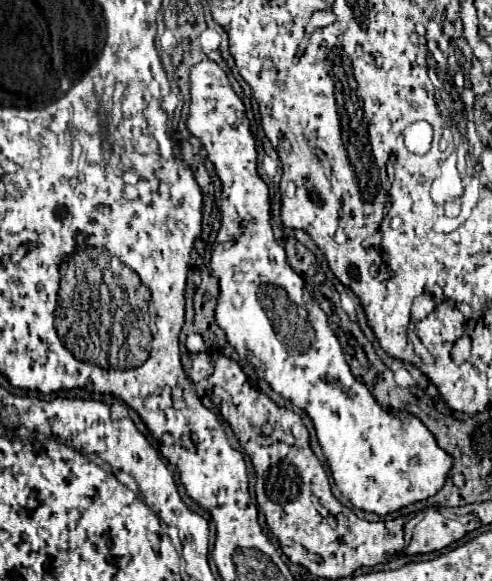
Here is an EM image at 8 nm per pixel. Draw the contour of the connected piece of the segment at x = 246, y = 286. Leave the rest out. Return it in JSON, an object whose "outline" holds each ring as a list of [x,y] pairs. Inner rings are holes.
{"outline":[[[204,59],[190,69],[190,113],[186,127],[202,141],[208,159],[214,163],[216,175],[222,181],[222,225],[214,241],[208,269],[220,285],[216,323],[226,333],[228,343],[236,349],[242,361],[250,361],[256,367],[258,377],[264,379],[278,395],[288,397],[292,405],[308,413],[316,427],[318,443],[332,471],[332,479],[354,507],[376,515],[388,515],[436,495],[446,483],[452,457],[438,447],[434,435],[418,417],[396,417],[382,411],[366,385],[358,383],[350,373],[342,347],[328,327],[324,311],[320,307],[312,307],[312,311],[304,309],[304,279],[286,263],[284,247],[276,243],[270,227],[268,185],[256,171],[256,143],[250,133],[244,103],[230,87],[226,73],[210,59]]]}

